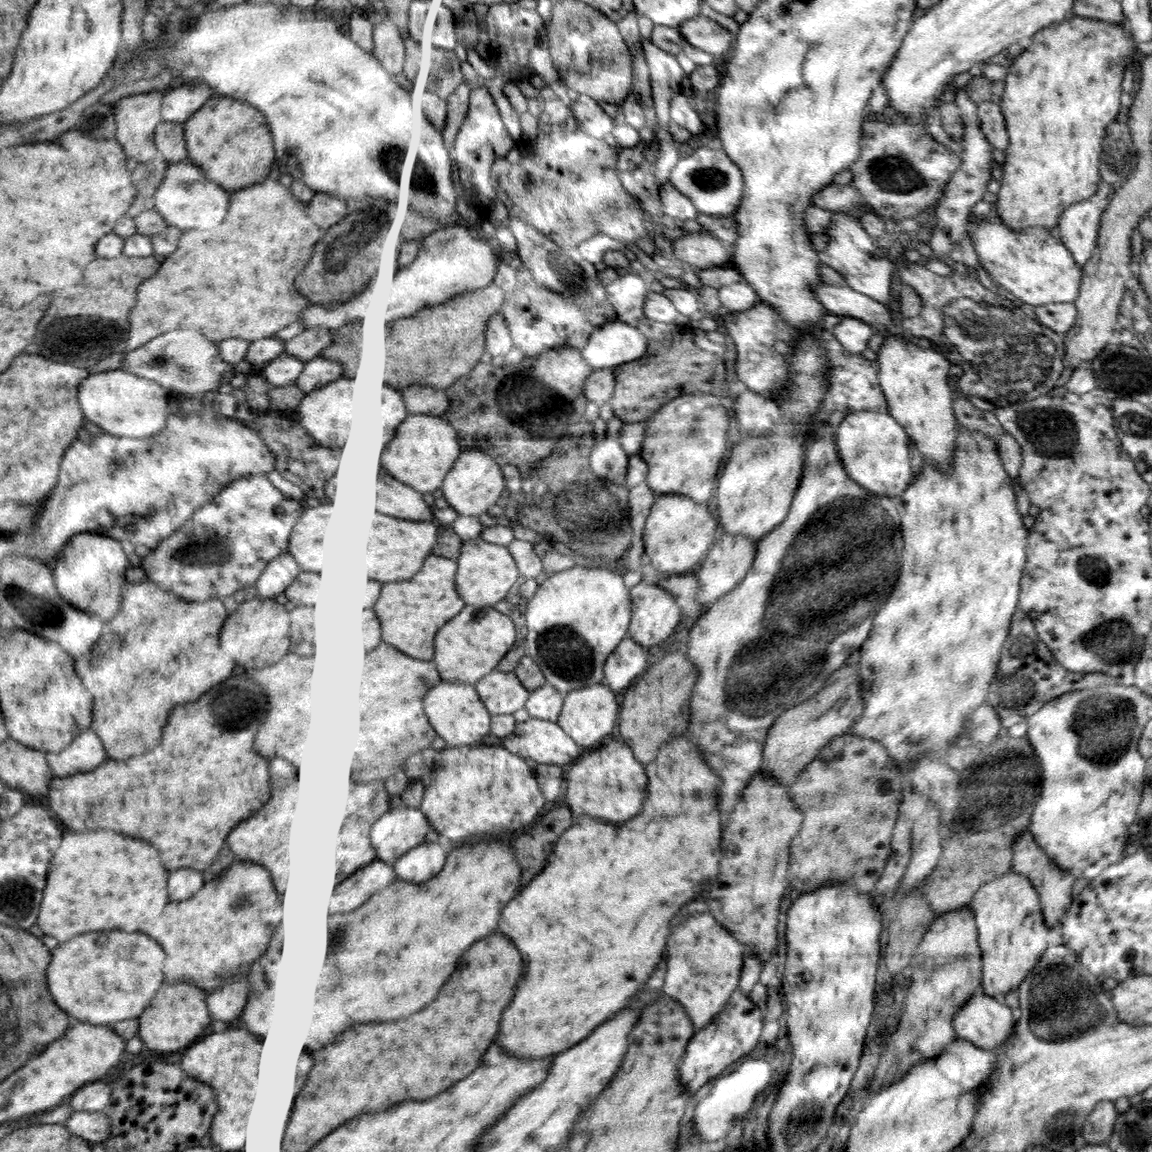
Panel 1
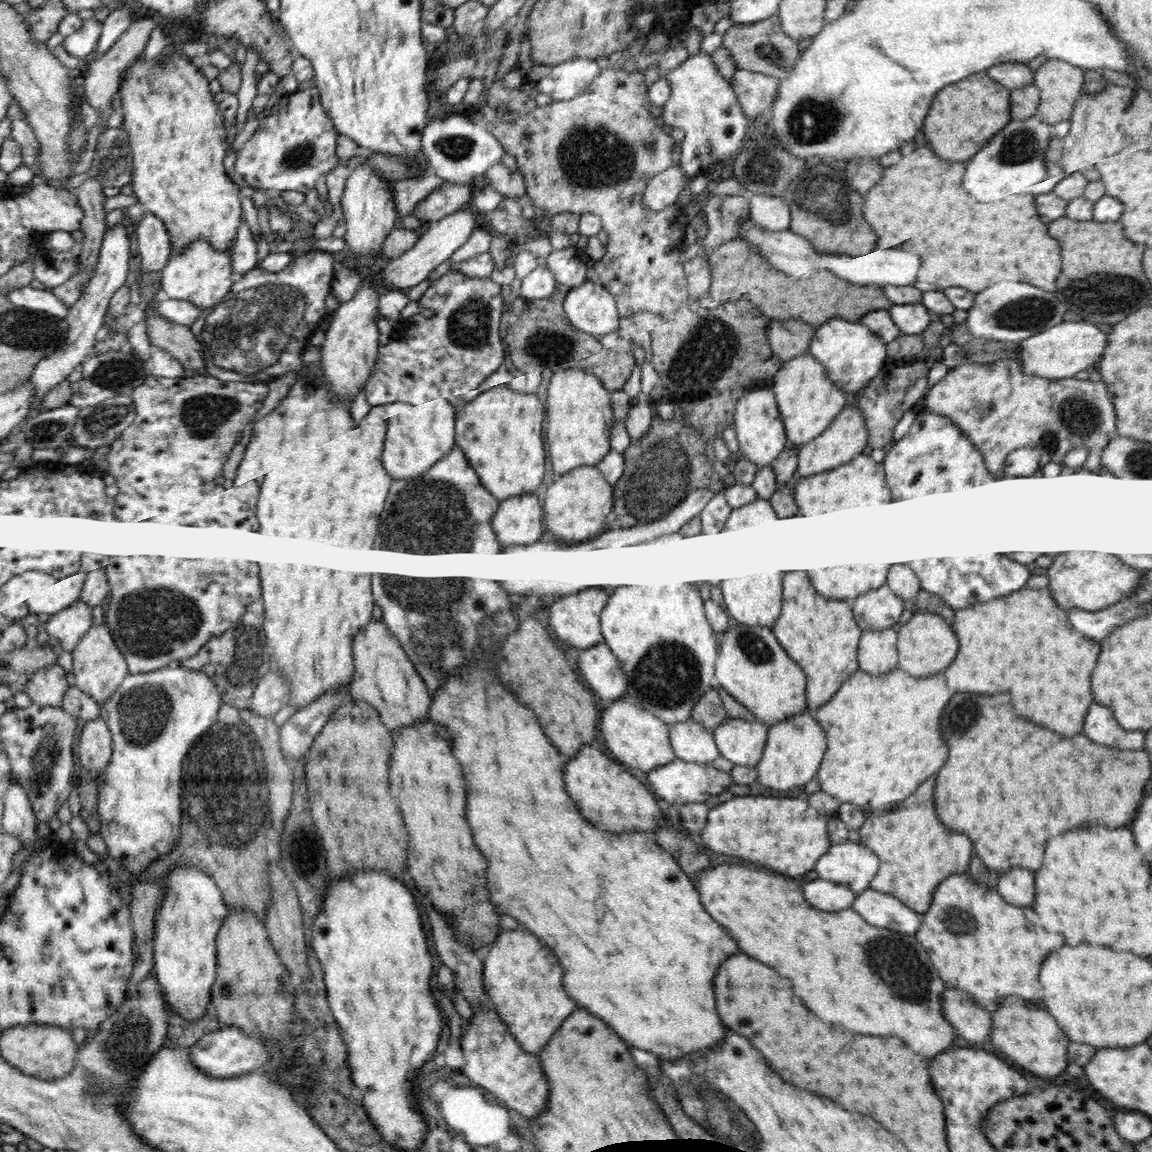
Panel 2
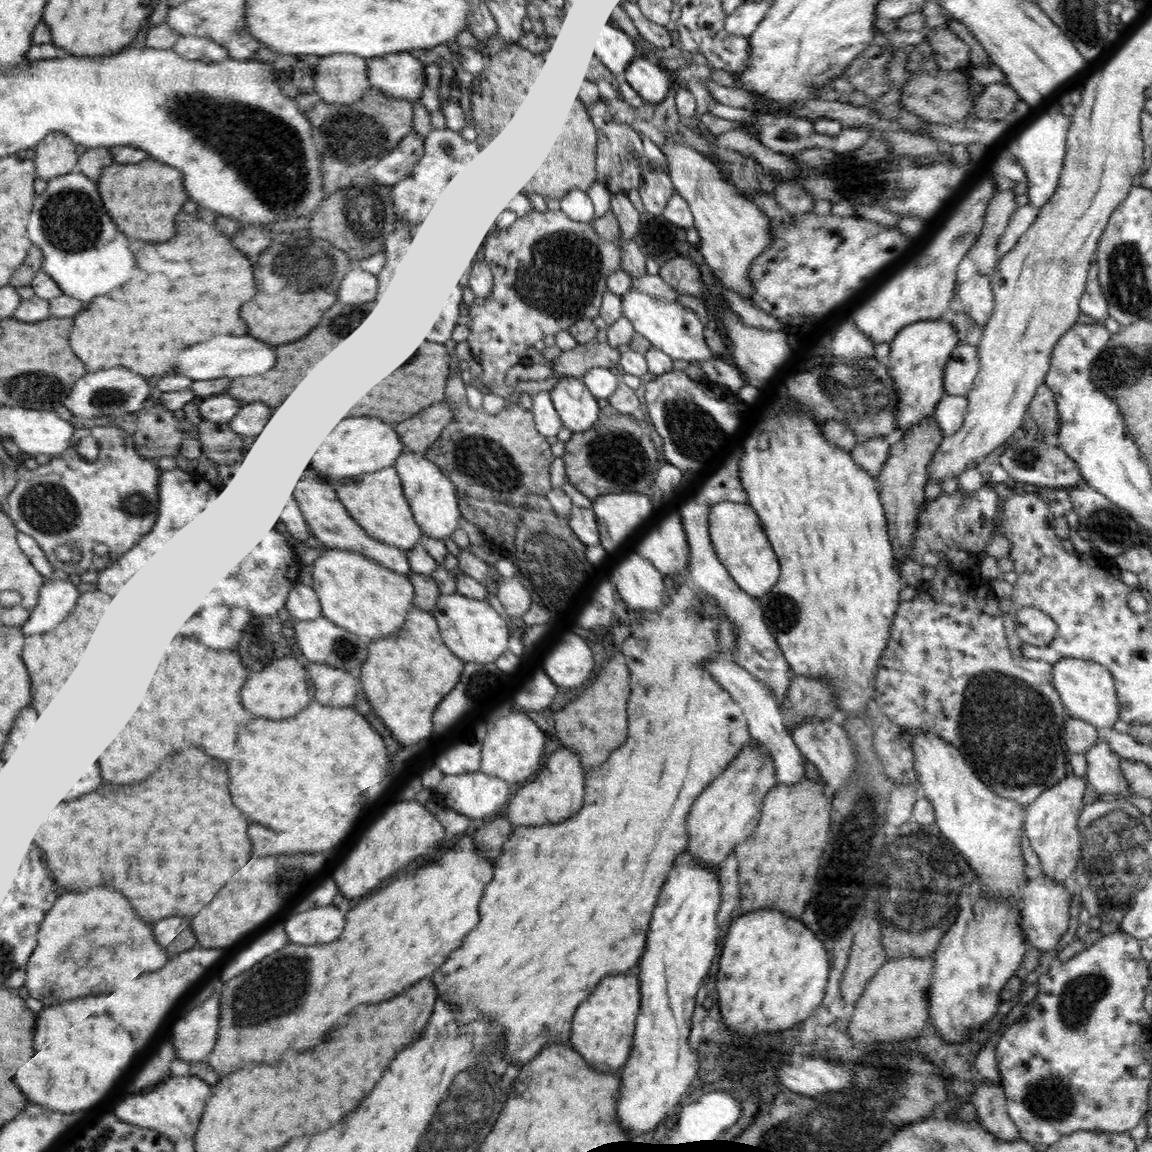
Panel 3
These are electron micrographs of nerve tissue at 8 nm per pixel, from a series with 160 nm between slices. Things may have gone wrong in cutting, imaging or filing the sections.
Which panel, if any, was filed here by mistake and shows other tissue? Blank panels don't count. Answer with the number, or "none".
none

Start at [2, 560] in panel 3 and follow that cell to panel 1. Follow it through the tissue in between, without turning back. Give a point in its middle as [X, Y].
[90, 575]

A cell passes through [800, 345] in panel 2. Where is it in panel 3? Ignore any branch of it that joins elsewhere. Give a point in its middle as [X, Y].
[417, 434]

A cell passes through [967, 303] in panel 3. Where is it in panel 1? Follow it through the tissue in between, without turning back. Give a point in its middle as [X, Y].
[1077, 228]

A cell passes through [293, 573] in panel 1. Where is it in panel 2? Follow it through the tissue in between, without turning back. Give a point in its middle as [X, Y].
[901, 580]

